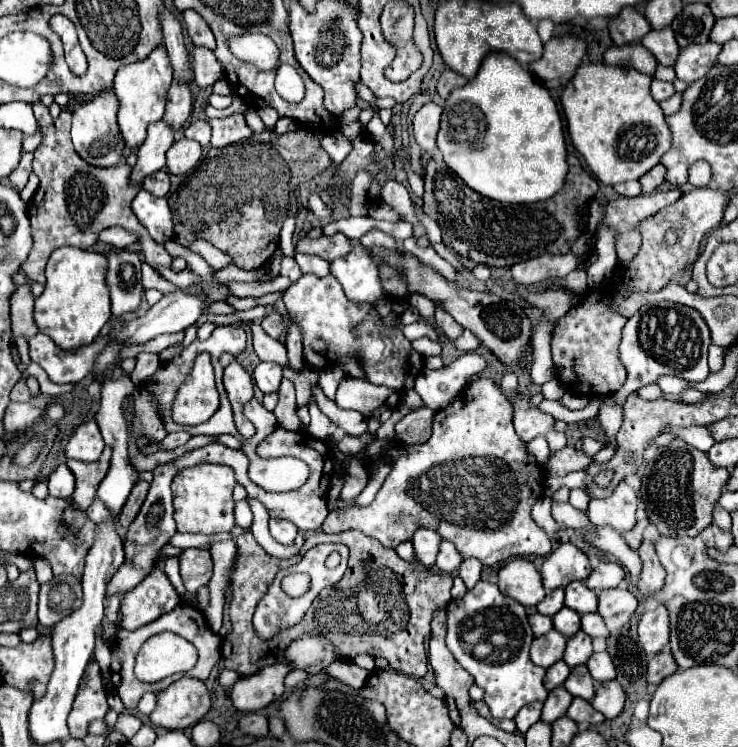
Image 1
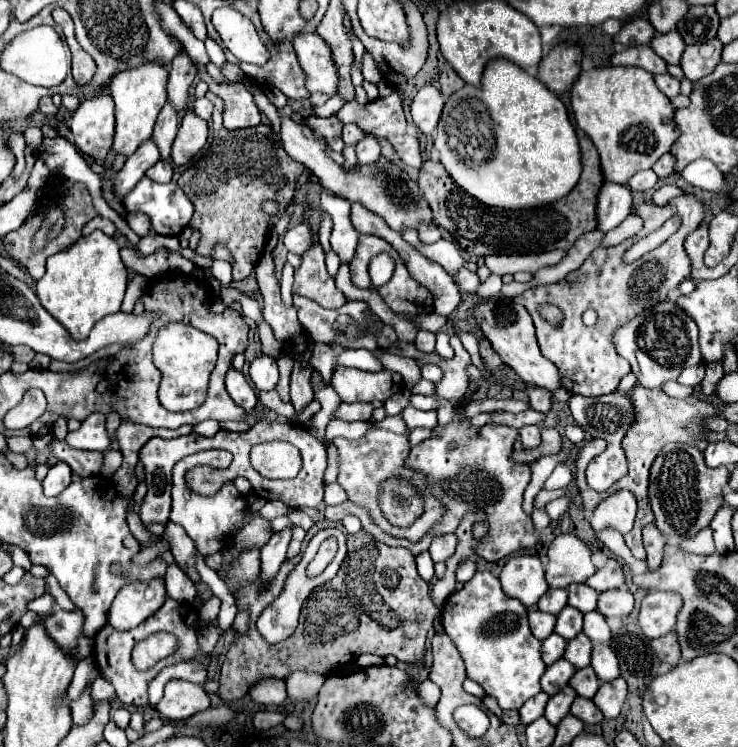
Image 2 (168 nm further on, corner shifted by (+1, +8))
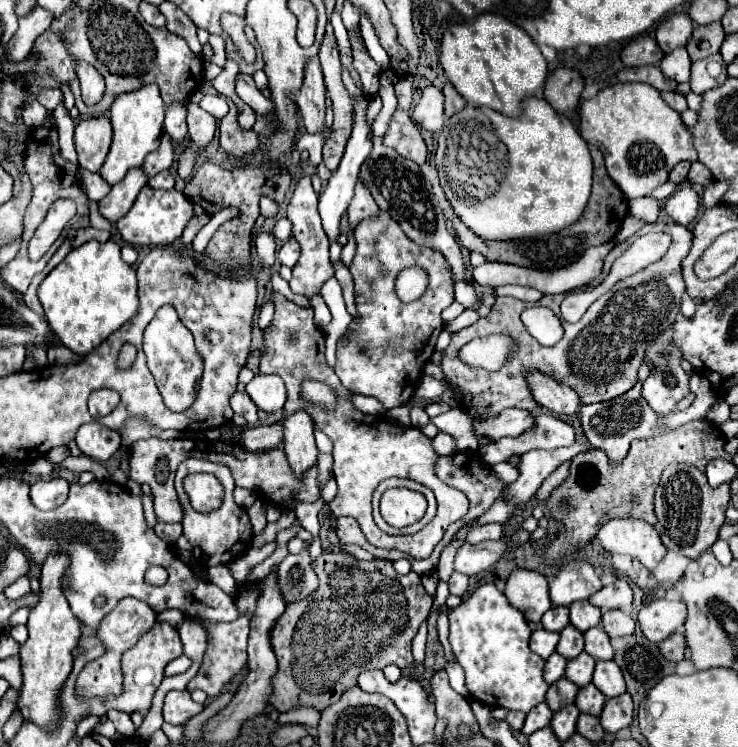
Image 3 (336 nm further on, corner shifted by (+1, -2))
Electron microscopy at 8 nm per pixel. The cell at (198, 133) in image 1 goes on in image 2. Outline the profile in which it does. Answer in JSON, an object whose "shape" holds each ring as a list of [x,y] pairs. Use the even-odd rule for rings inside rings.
{"shape":[[[201,98],[201,100],[195,100],[195,114],[201,118],[201,120],[205,120],[205,122],[209,122],[211,120],[211,112],[213,112],[213,104],[207,100],[207,98]]]}

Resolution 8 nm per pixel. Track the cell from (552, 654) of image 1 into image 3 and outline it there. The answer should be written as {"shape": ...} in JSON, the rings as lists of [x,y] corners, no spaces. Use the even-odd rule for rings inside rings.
{"shape":[[[553,652],[553,654],[545,660],[545,672],[543,672],[545,682],[547,682],[547,684],[553,684],[553,682],[557,682],[559,678],[563,678],[565,666],[567,666],[567,660],[565,660],[561,654]]]}

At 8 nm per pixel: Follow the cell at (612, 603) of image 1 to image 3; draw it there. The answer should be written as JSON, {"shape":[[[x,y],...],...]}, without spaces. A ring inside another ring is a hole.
{"shape":[[[609,610],[601,618],[603,630],[609,634],[609,638],[619,638],[619,636],[631,636],[635,630],[635,620],[625,614],[623,610]]]}

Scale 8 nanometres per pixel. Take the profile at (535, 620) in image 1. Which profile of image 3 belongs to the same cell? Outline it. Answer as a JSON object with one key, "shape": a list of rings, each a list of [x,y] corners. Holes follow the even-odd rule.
{"shape":[[[535,630],[531,634],[531,650],[541,656],[543,660],[547,660],[553,652],[555,652],[555,646],[559,642],[559,634],[555,632],[545,632],[545,630]]]}

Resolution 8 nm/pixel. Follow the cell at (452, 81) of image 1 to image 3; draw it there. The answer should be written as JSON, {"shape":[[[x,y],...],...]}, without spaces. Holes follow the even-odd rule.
{"shape":[[[449,82],[443,86],[443,94],[445,94],[445,116],[447,118],[451,118],[453,114],[461,112],[467,106],[467,102],[463,100],[463,96],[457,94],[455,88]]]}

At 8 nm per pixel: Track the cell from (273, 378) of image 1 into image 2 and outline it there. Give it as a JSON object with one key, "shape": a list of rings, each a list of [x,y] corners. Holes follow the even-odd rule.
{"shape":[[[265,354],[263,356],[257,356],[251,362],[249,376],[251,376],[253,384],[257,386],[257,390],[273,390],[277,386],[277,380],[279,380],[275,358],[265,356]]]}

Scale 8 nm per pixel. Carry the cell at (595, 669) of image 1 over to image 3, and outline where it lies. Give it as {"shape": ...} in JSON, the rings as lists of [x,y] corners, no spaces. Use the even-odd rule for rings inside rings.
{"shape":[[[613,660],[611,662],[597,662],[595,674],[593,674],[593,684],[607,698],[615,698],[625,692],[625,680],[623,680],[621,668]]]}

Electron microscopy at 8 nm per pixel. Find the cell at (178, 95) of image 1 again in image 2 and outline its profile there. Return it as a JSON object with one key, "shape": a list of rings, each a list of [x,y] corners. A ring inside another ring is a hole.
{"shape":[[[167,102],[163,106],[163,110],[157,118],[155,130],[153,130],[153,140],[159,146],[159,152],[161,152],[163,160],[169,158],[171,144],[173,144],[173,138],[177,134],[177,128],[179,128],[179,112],[171,106],[171,102]]]}

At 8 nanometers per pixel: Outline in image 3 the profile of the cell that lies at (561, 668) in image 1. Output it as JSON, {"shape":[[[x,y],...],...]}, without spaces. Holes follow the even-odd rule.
{"shape":[[[561,678],[561,680],[557,680],[557,684],[549,686],[545,702],[549,704],[549,708],[553,712],[559,712],[561,708],[565,708],[565,706],[575,702],[577,692],[579,692],[579,688],[573,682],[569,682],[567,678]]]}

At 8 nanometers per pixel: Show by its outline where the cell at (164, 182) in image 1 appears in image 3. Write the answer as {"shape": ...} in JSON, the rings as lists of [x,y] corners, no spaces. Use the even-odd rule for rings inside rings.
{"shape":[[[163,170],[163,172],[159,172],[157,176],[153,176],[153,178],[149,178],[149,186],[151,188],[161,188],[161,190],[173,190],[173,176],[171,176],[171,172],[169,170]]]}

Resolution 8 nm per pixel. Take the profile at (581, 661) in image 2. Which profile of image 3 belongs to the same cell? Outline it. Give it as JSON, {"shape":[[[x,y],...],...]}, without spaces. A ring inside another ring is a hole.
{"shape":[[[581,652],[577,658],[567,662],[565,678],[571,680],[573,684],[577,684],[579,688],[583,688],[583,686],[587,686],[591,682],[593,668],[595,668],[595,660],[587,652]]]}

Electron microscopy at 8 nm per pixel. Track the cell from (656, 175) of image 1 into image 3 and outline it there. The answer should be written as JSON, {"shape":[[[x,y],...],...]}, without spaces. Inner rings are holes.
{"shape":[[[681,162],[681,164],[677,164],[677,166],[673,168],[673,172],[671,172],[669,180],[671,180],[671,182],[675,182],[675,184],[683,184],[683,182],[685,182],[685,178],[687,178],[689,168],[691,168],[691,162]]]}

